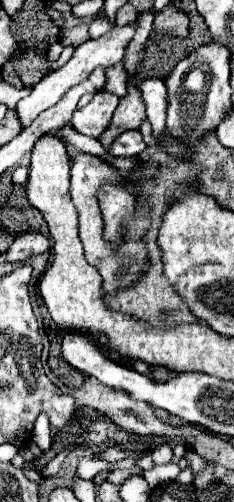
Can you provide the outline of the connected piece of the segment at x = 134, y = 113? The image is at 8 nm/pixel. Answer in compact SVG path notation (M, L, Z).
M127 86L127 94L123 96L123 100L117 106L117 112L113 116L113 122L109 126L109 130L101 136L101 144L105 144L105 148L109 148L107 144L111 144L115 134L121 134L125 130L139 130L141 124L147 120L145 114L145 102L141 100L141 92L137 86Z

